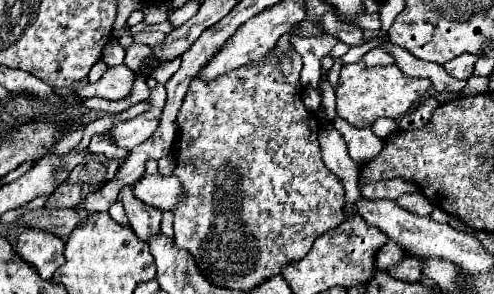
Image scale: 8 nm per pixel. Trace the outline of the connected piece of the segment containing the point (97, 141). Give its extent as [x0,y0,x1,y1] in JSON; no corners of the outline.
[88,134,129,158]

